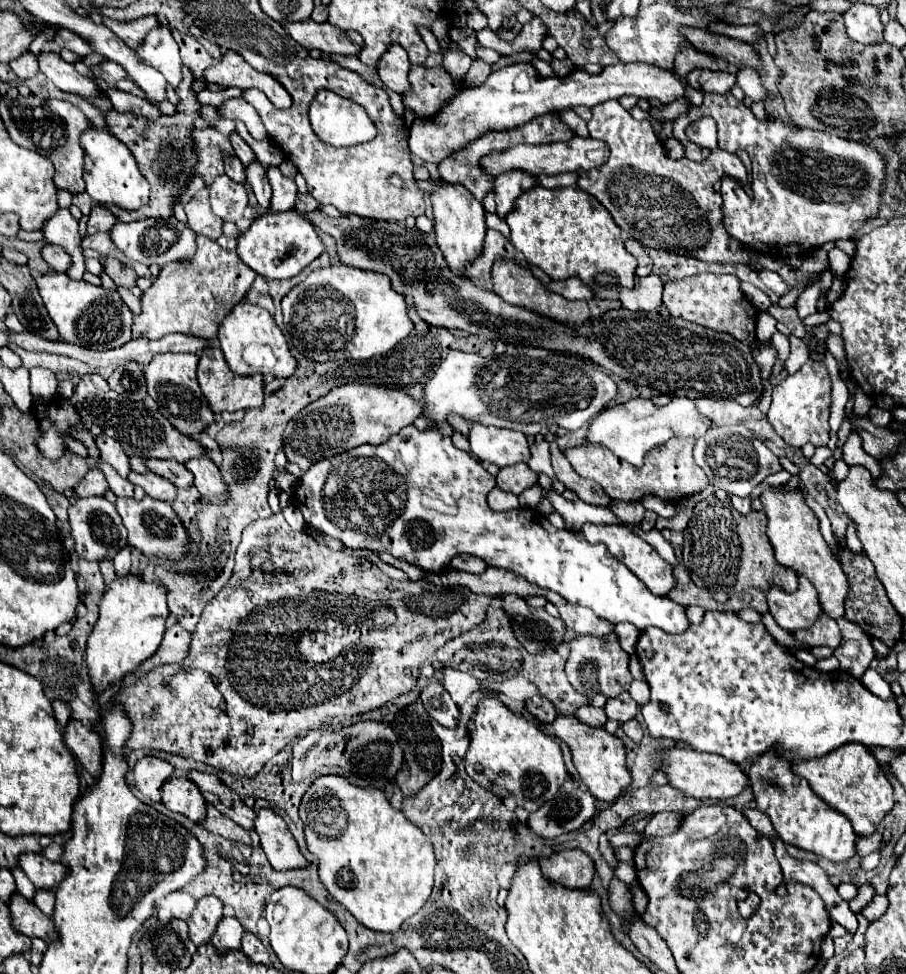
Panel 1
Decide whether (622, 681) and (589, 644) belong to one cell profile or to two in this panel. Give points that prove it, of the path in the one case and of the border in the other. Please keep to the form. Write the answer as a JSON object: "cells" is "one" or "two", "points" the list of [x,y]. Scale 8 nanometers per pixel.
{"cells":"one","points":[[622,680],[612,673]]}

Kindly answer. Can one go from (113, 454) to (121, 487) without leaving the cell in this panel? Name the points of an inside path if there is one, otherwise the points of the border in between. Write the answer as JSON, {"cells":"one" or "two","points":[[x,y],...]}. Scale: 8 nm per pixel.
{"cells":"two","points":[[100,458],[105,463],[109,463],[121,477],[127,479]]}

